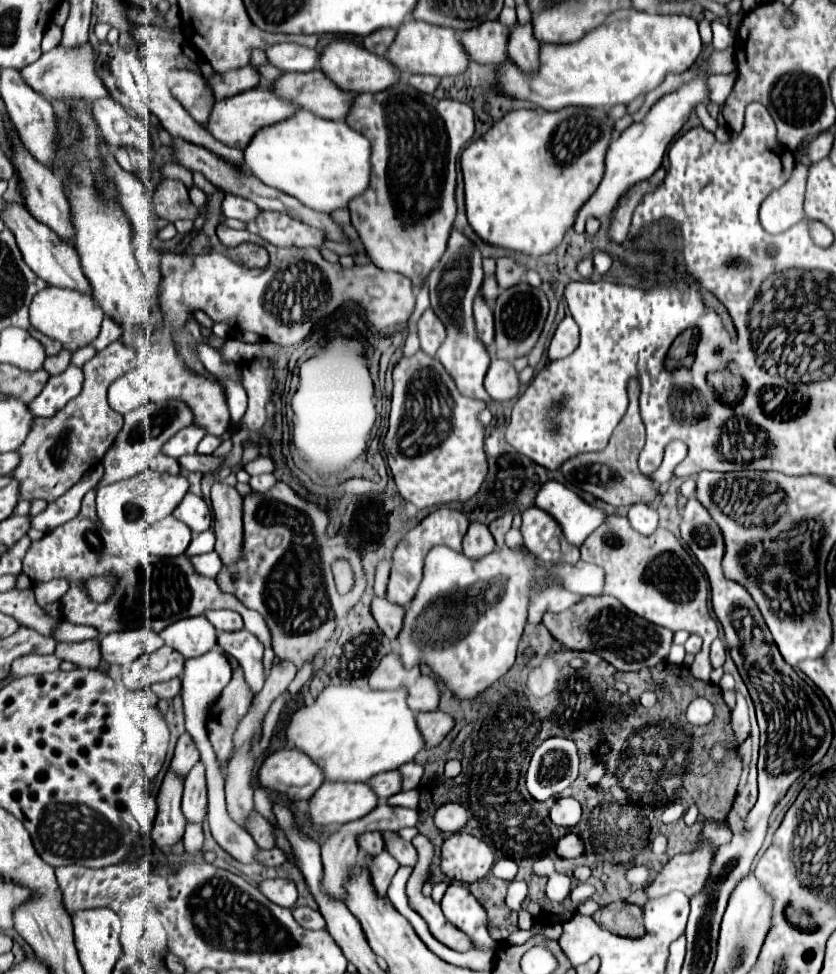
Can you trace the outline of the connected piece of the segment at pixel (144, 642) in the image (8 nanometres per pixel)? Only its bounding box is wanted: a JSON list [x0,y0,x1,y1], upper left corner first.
[100,626,164,666]

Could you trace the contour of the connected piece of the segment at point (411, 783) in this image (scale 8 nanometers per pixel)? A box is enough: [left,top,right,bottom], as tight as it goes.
[398,762,424,790]

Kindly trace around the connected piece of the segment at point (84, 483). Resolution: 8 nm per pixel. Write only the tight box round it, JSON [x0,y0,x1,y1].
[30,464,100,532]

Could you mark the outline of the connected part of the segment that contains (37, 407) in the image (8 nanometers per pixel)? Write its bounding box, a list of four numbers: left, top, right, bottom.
[28,366,82,416]

